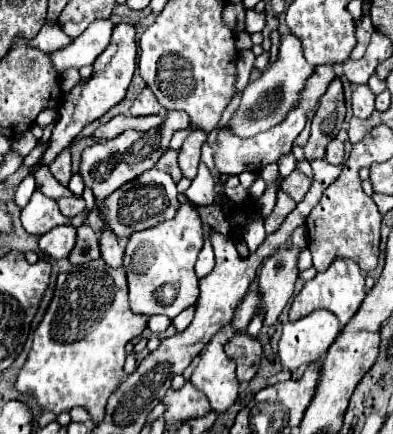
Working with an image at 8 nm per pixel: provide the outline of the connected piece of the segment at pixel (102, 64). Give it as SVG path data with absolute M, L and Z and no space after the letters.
M117 24L113 28L109 46L101 52L101 56L97 56L97 60L93 64L93 76L89 80L85 80L85 82L79 82L69 94L65 94L63 104L59 106L59 116L61 118L53 128L53 134L49 138L45 154L41 156L39 164L35 164L35 168L31 168L31 172L37 172L41 166L49 166L57 158L57 154L71 144L71 140L83 130L85 124L101 118L109 108L113 108L115 104L119 104L125 98L127 86L129 86L133 70L135 70L135 56L137 56L135 26Z

